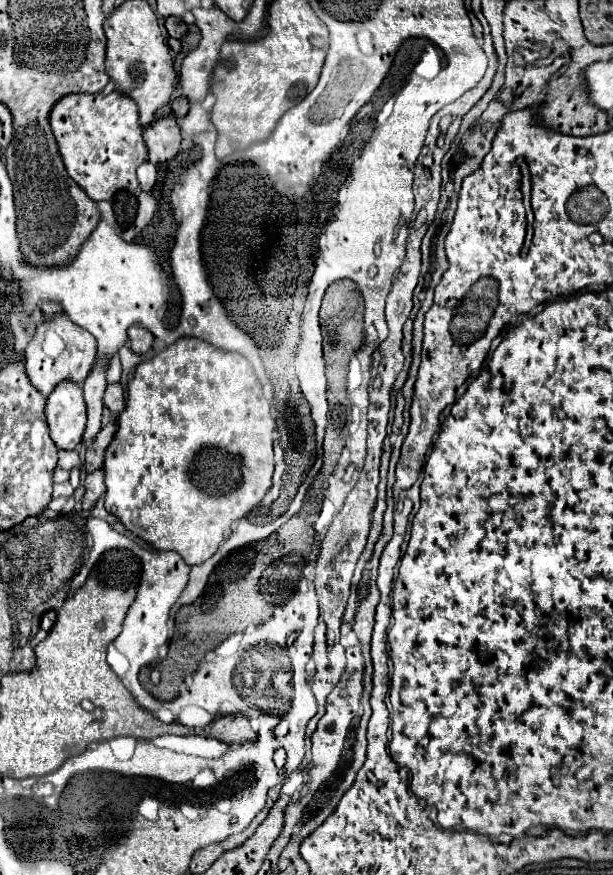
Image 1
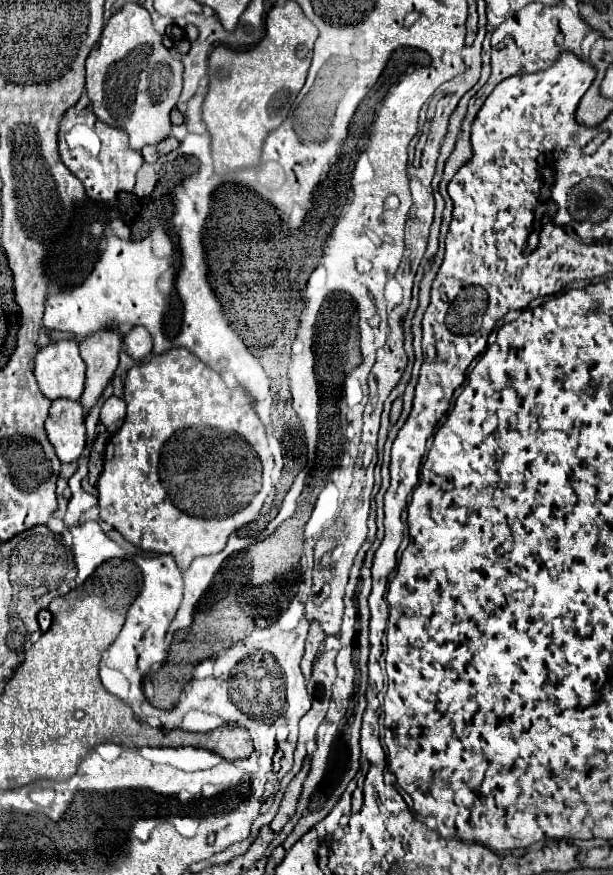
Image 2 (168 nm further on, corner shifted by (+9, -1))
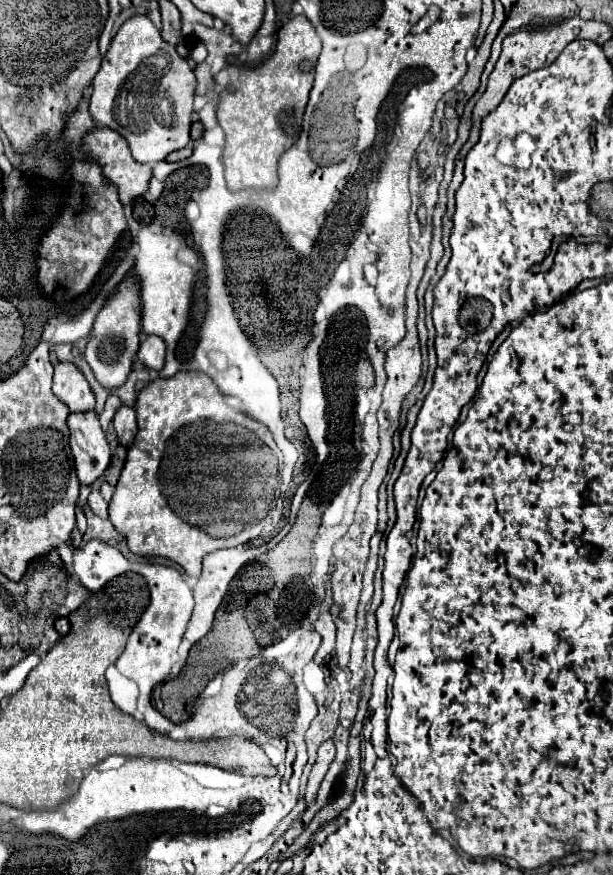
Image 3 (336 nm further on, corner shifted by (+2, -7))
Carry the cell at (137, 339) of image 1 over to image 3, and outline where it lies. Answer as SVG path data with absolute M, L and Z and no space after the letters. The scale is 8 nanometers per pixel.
M149 335L139 351L137 351L137 359L149 367L149 369L155 369L155 371L161 371L163 363L165 363L165 341L161 337L155 337L155 335Z

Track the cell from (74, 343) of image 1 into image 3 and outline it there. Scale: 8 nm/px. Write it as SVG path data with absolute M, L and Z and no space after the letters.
M57 363L53 375L53 393L61 399L69 411L91 411L95 407L95 395L85 375L73 363Z

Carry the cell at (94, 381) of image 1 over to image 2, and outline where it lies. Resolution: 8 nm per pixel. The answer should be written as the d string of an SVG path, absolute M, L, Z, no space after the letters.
M102 329L102 333L94 333L90 337L86 337L84 341L80 341L80 357L84 359L86 363L86 387L84 387L84 393L82 393L82 399L80 403L84 405L86 411L90 411L98 397L102 395L102 391L106 389L110 377L114 375L116 367L118 367L118 355L120 355L120 349L122 349L122 335L114 329Z

